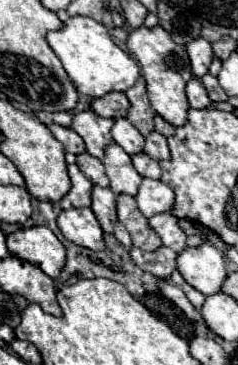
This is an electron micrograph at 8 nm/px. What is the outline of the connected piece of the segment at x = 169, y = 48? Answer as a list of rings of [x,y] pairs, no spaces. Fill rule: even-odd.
[[[138,27],[134,31],[130,31],[128,41],[126,41],[130,53],[138,59],[140,69],[142,69],[142,77],[146,79],[146,91],[148,91],[148,99],[154,107],[154,111],[164,117],[170,125],[178,127],[186,123],[186,113],[188,113],[188,101],[186,101],[186,93],[184,87],[188,83],[188,79],[192,79],[192,71],[190,71],[190,61],[186,55],[186,47],[184,45],[176,45],[172,41],[172,37],[160,27]]]

